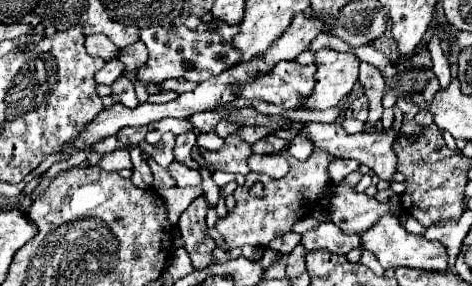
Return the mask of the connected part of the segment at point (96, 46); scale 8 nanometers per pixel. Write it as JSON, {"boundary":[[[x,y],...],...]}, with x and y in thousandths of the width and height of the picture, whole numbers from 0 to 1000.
{"boundary":[[[189,122],[180,136],[180,164],[184,164],[184,185],[189,192],[206,192],[222,213],[235,213],[252,192],[252,164],[239,157],[231,143],[231,129],[218,129],[218,122]]]}

